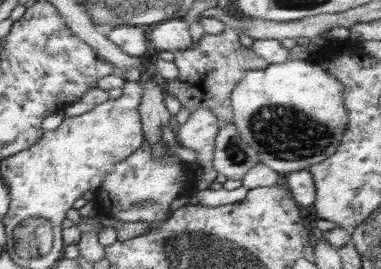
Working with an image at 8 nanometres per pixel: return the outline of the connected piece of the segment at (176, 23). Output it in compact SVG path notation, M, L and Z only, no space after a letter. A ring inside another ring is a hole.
M177 17L160 23L151 30L151 43L158 52L175 52L176 50L189 50L195 45L191 41L189 23Z

